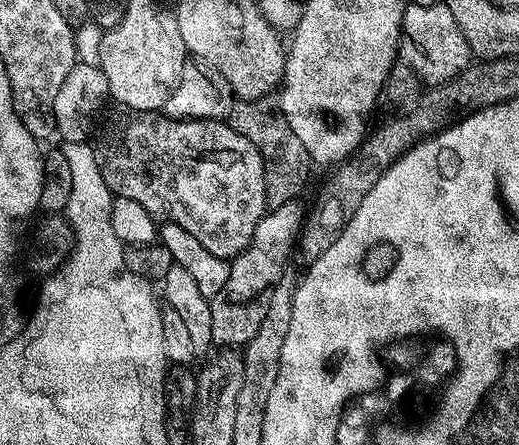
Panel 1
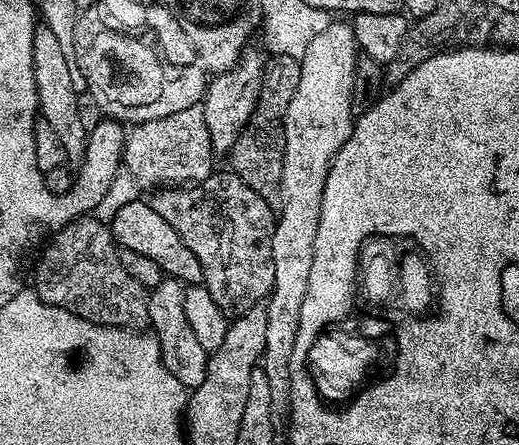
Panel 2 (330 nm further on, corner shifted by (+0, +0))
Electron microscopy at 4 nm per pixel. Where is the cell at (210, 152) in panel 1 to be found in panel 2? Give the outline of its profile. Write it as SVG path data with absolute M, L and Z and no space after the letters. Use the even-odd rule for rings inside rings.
M216 170L205 180L193 183L191 186L161 187L159 190L151 193L150 203L154 210L158 210L158 214L162 214L162 218L166 218L166 222L170 222L170 226L174 226L174 230L178 230L178 238L182 238L182 242L186 242L186 246L190 246L190 250L194 250L194 258L198 258L198 262L204 271L204 287L208 289L210 298L214 298L214 302L218 302L220 309L229 318L241 316L243 312L250 310L256 304L264 304L268 297L272 295L272 287L274 286L272 239L276 229L277 213L272 212L270 206L266 206L266 202L262 202L262 198L258 198L258 194L254 194L254 190L250 190L250 186L246 186L246 182L242 182L242 178L238 178L235 172L231 170L225 170L225 172Z

